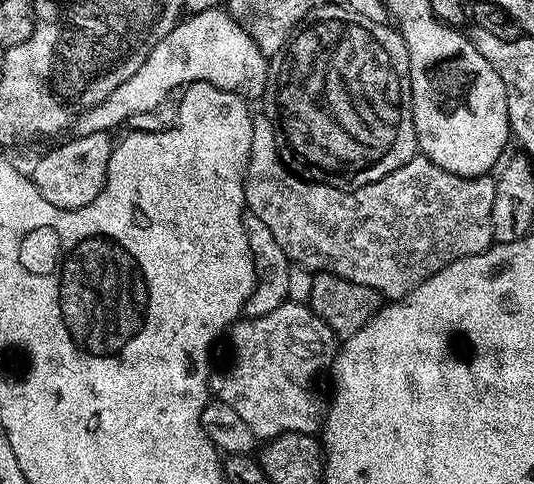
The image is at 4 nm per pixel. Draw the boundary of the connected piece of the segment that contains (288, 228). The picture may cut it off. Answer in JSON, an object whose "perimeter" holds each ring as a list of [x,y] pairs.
{"perimeter":[[[256,115],[251,125],[253,142],[247,159],[247,175],[243,177],[246,207],[250,215],[269,226],[269,234],[277,238],[277,246],[281,246],[288,261],[312,273],[337,274],[349,282],[377,290],[380,297],[388,301],[400,300],[445,265],[481,254],[493,243],[491,219],[495,182],[490,175],[449,174],[449,170],[441,170],[441,166],[426,156],[416,154],[412,160],[405,162],[405,166],[393,170],[393,174],[385,174],[385,178],[377,182],[350,190],[334,188],[311,178],[302,180],[279,161],[280,141],[272,117],[270,120],[267,116]]]}

